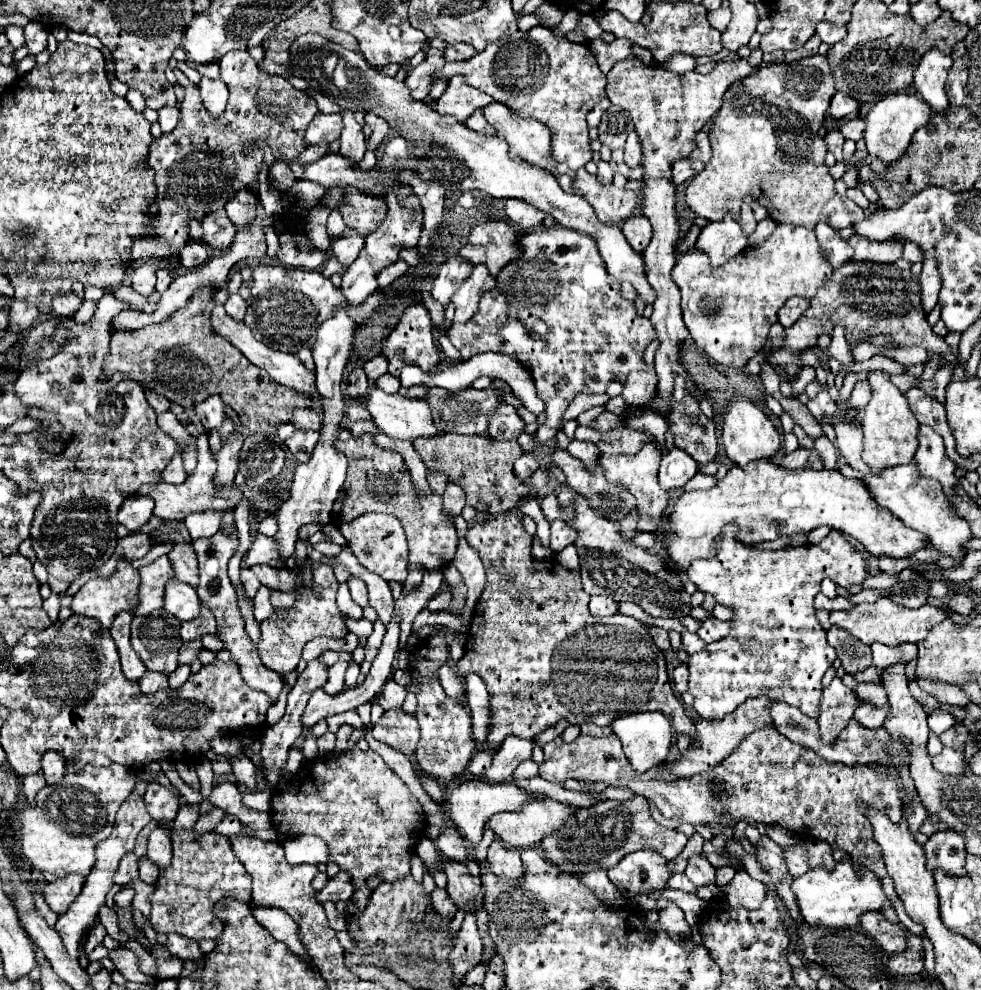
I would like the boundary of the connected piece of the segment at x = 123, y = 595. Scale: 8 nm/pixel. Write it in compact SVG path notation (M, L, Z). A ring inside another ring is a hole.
M120 560L118 562L118 568L114 572L112 578L92 578L90 582L86 582L72 598L72 604L70 604L70 610L74 614L82 614L82 616L88 616L88 618L96 618L104 628L110 628L112 624L112 616L116 616L116 612L124 612L124 610L132 610L132 604L136 604L136 596L138 596L138 584L140 584L140 578L138 578L138 570L134 570L130 566L130 562L126 560Z

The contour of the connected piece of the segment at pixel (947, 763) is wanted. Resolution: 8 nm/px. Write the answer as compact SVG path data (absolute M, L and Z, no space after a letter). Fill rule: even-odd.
M944 748L942 754L932 758L932 764L942 774L962 774L962 770L964 770L964 752Z

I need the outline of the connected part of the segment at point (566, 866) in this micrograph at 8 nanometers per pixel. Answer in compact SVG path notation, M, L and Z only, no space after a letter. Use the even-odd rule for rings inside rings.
M636 796L626 802L604 800L590 808L580 808L580 812L576 812L572 822L564 824L560 832L546 836L540 842L540 848L544 850L546 860L558 864L562 872L588 872L596 868L608 870L616 866L622 860L622 856L636 852L636 850L644 850L644 848L656 850L666 860L672 860L684 850L686 842L688 838L684 834L656 824L650 816L648 802Z

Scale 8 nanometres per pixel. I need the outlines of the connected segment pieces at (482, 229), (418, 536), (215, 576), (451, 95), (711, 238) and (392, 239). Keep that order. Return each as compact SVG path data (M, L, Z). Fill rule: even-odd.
M484 222L484 224L478 224L470 232L468 244L484 248L484 252L486 252L484 264L486 264L488 272L492 272L492 276L496 276L500 272L500 268L504 268L504 264L508 264L510 260L516 260L516 256L520 256L520 250L516 248L518 236L520 236L520 232L516 232L506 222Z
M336 440L336 450L340 450L348 458L348 478L340 490L340 496L332 510L334 524L344 524L356 520L366 512L382 512L396 516L406 532L408 548L410 548L410 564L424 564L426 570L442 570L446 568L458 548L458 536L454 528L454 520L448 520L440 508L440 492L444 492L448 478L438 472L428 474L428 482L432 486L432 496L420 498L420 492L414 490L410 474L402 462L400 454L376 448L372 440Z
M216 532L212 538L200 538L200 540L194 540L192 544L198 554L198 568L200 568L200 584L198 584L196 592L198 592L200 600L204 604L208 604L208 608L212 608L216 622L218 622L218 628L220 628L220 636L224 640L224 648L228 648L232 652L232 660L240 666L240 672L242 672L244 682L248 686L268 694L272 700L278 700L278 696L284 688L284 680L280 674L264 668L264 664L260 662L258 652L254 650L252 642L244 630L244 620L242 620L242 616L238 612L238 604L236 604L236 592L234 592L234 586L226 574L226 564L238 544L236 532L232 536L220 536L220 532Z
M456 76L448 82L448 88L436 100L436 112L440 116L452 116L458 122L466 122L476 108L484 108L494 102L492 96L468 86L462 76Z
M726 212L724 220L710 222L706 228L702 228L696 248L710 256L712 266L722 266L730 258L744 252L748 248L748 240L750 236L744 234L740 220L736 220L732 212Z
M390 192L386 196L386 204L388 204L388 214L386 220L382 222L382 226L378 230L374 230L372 234L366 236L366 244L360 252L360 256L350 264L350 268L346 270L346 274L342 276L342 294L346 298L346 302L350 306L360 306L372 292L378 290L378 282L376 276L380 274L380 270L384 270L386 266L390 266L392 262L398 260L398 252L400 248L416 248L418 240L420 240L420 232L422 232L422 206L420 200L414 192L410 192L404 198L398 198L394 192ZM400 200L408 200L408 208L400 206Z

